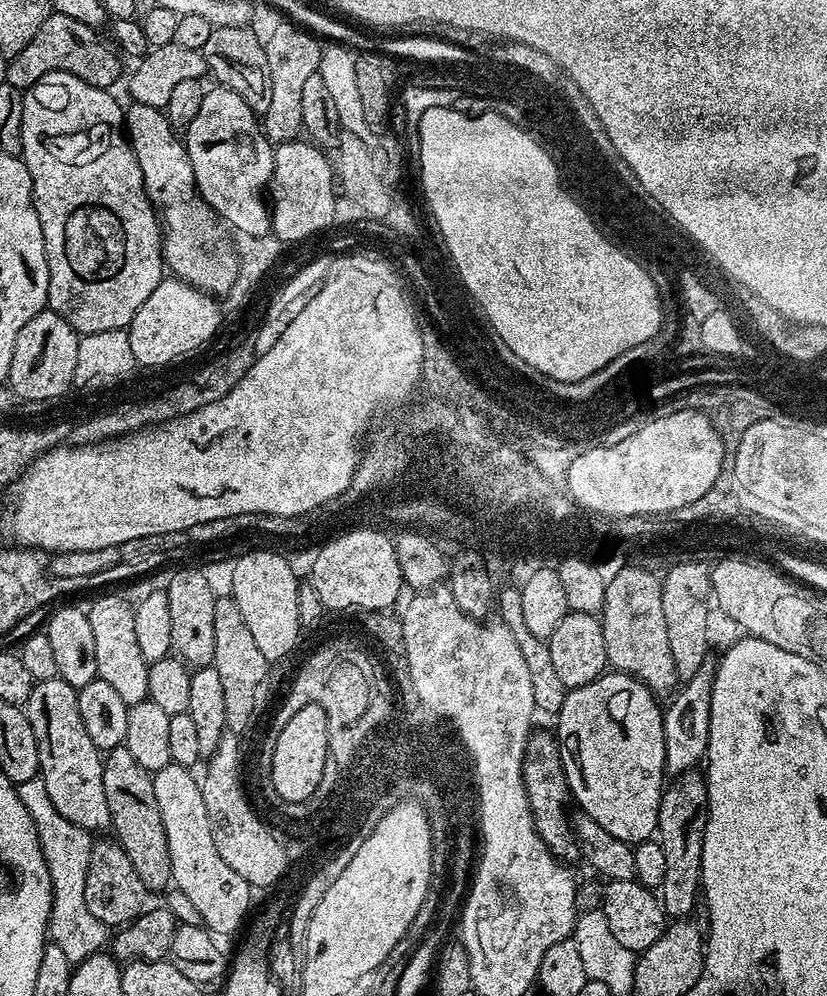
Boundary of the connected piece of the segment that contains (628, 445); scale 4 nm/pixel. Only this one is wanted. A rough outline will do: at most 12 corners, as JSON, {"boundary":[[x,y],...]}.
{"boundary":[[701,409],[649,419],[567,472],[588,506],[666,516],[719,483]]}

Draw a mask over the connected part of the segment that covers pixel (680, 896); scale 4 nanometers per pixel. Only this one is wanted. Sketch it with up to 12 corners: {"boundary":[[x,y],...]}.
{"boundary":[[693,770],[669,783],[656,831],[668,918],[701,899],[708,782]]}

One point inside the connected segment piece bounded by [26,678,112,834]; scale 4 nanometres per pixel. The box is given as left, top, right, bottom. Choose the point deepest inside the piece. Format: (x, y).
(70, 764)

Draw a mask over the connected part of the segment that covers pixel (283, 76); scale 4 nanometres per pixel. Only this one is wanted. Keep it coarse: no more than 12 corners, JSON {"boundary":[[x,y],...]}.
{"boundary":[[276,8],[250,21],[270,74],[262,113],[273,145],[304,132],[302,90],[321,41]]}

